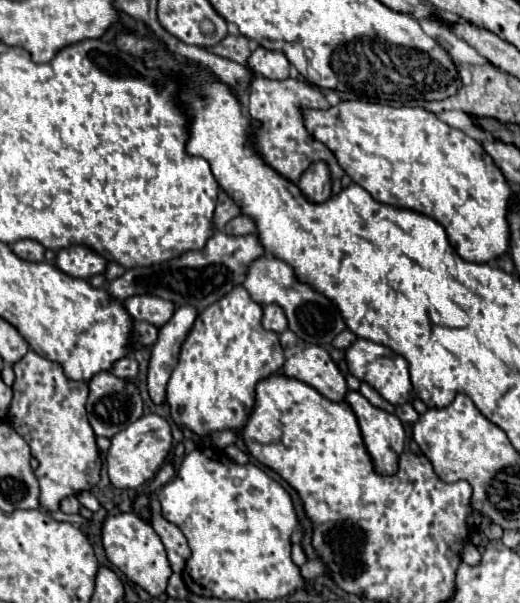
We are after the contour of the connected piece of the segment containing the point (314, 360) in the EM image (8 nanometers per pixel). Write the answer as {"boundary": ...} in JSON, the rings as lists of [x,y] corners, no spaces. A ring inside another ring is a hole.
{"boundary":[[[290,329],[280,335],[280,343],[286,357],[286,363],[282,367],[282,373],[286,377],[294,377],[312,385],[330,401],[344,399],[344,393],[348,391],[344,375],[330,359],[326,349],[300,341],[300,337],[296,337]]]}

